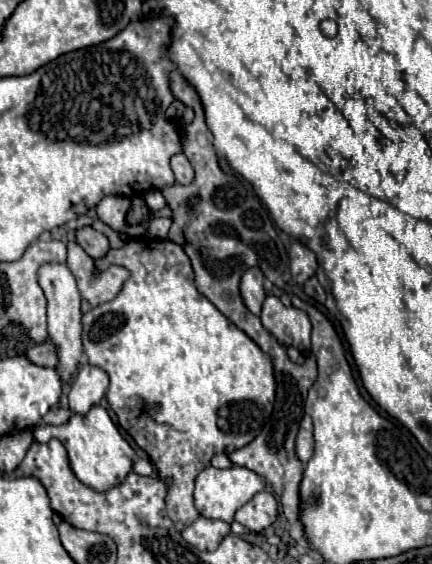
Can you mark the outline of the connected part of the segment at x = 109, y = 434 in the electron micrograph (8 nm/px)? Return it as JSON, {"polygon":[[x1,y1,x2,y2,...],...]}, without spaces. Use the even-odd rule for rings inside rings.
{"polygon":[[94,406,88,414,72,414,72,418,62,426,36,426,34,428,36,442,48,442,50,438,58,438,70,456,70,466,80,482,90,486,96,492,108,492,110,488,124,482,128,472,132,470,134,448,120,436,114,426,110,414,102,406]]}

